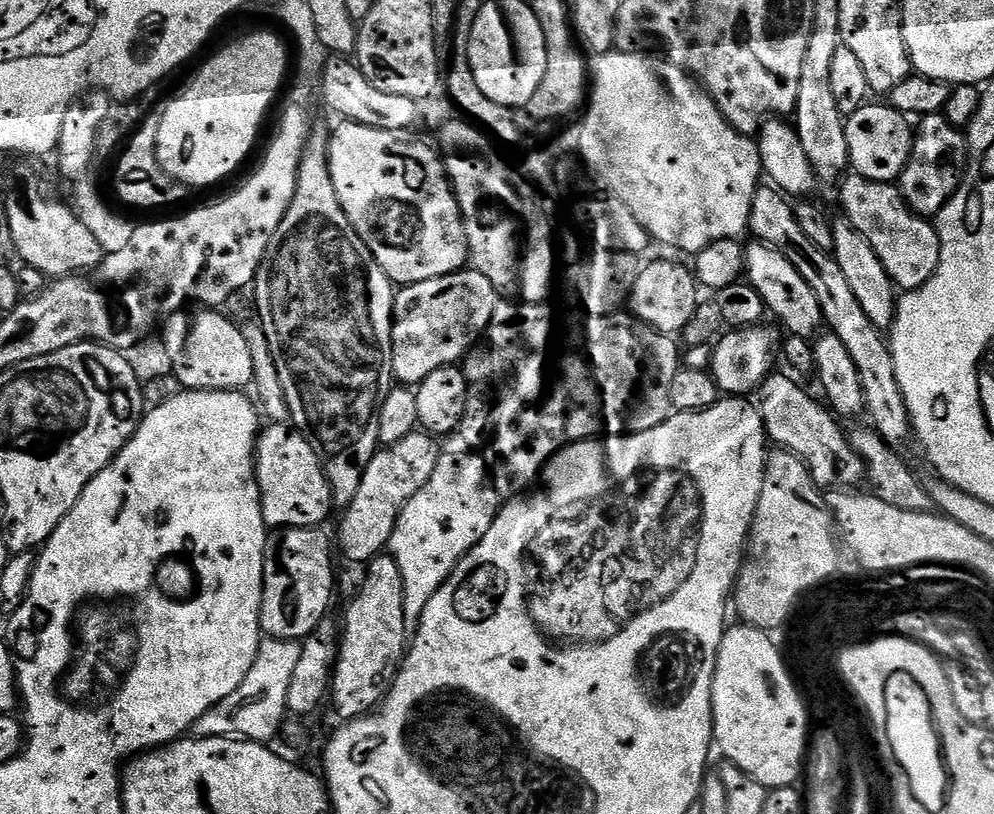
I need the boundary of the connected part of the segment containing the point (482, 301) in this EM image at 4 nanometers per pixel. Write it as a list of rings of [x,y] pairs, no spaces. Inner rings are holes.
[[[461,270],[442,278],[430,278],[426,282],[401,287],[396,292],[396,305],[392,311],[393,377],[401,385],[419,386],[423,380],[430,378],[430,374],[434,374],[434,370],[455,365],[461,357],[473,351],[475,344],[472,343],[487,333],[497,299],[498,290],[490,278],[475,270]]]

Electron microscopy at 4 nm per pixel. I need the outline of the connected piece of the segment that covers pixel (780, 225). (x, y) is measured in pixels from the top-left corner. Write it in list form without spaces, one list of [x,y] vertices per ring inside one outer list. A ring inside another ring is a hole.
[[[760,186],[754,194],[747,231],[751,234],[753,232],[756,235],[753,237],[759,243],[779,248],[790,262],[790,266],[794,266],[794,270],[798,270],[798,274],[802,274],[802,278],[806,278],[808,285],[815,290],[820,309],[824,315],[824,324],[827,327],[832,327],[829,328],[831,335],[836,336],[846,345],[846,351],[849,352],[850,358],[854,358],[854,366],[858,366],[858,378],[862,382],[862,394],[864,395],[864,412],[872,419],[870,421],[871,427],[889,446],[897,450],[903,449],[903,444],[913,435],[912,419],[906,410],[906,398],[902,398],[898,378],[894,374],[894,358],[885,333],[876,328],[874,322],[870,322],[870,318],[866,318],[866,314],[862,314],[862,306],[858,306],[858,298],[854,298],[850,285],[846,283],[846,278],[842,275],[842,270],[838,267],[836,259],[831,254],[818,250],[818,246],[814,246],[814,242],[810,242],[810,238],[806,238],[806,234],[802,234],[802,226],[798,226],[796,209],[790,203],[789,197],[775,187],[767,187]]]

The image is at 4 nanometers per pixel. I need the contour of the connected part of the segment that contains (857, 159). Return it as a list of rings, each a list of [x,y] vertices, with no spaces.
[[[869,102],[844,121],[846,146],[851,171],[857,176],[865,176],[875,184],[891,184],[899,181],[906,162],[912,153],[914,128],[909,117],[887,103]]]

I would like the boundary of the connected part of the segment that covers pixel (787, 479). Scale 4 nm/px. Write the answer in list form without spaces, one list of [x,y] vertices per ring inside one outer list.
[[[776,450],[769,455],[762,494],[748,532],[746,555],[734,585],[734,612],[745,625],[751,621],[777,624],[796,592],[832,571],[835,563],[832,547],[836,544],[829,535],[828,509],[808,501],[817,492],[808,467],[792,452]]]

